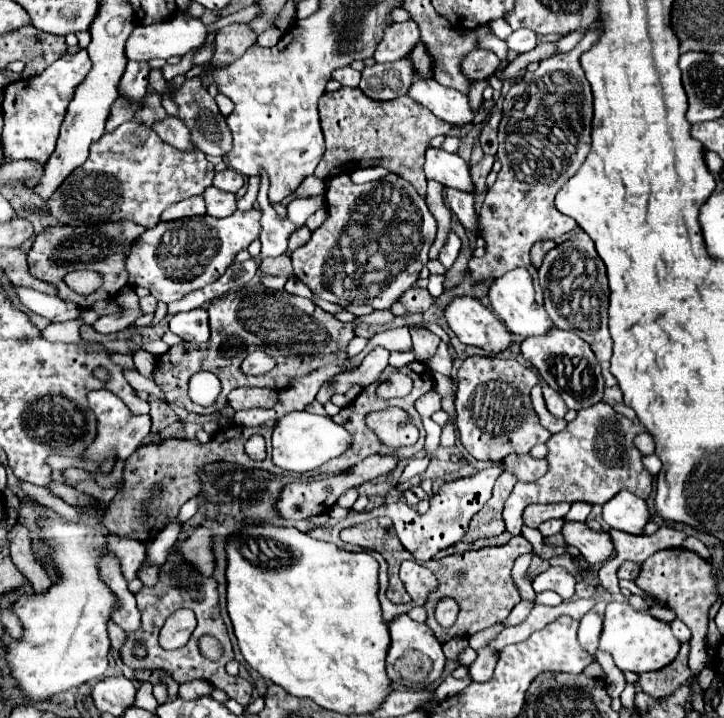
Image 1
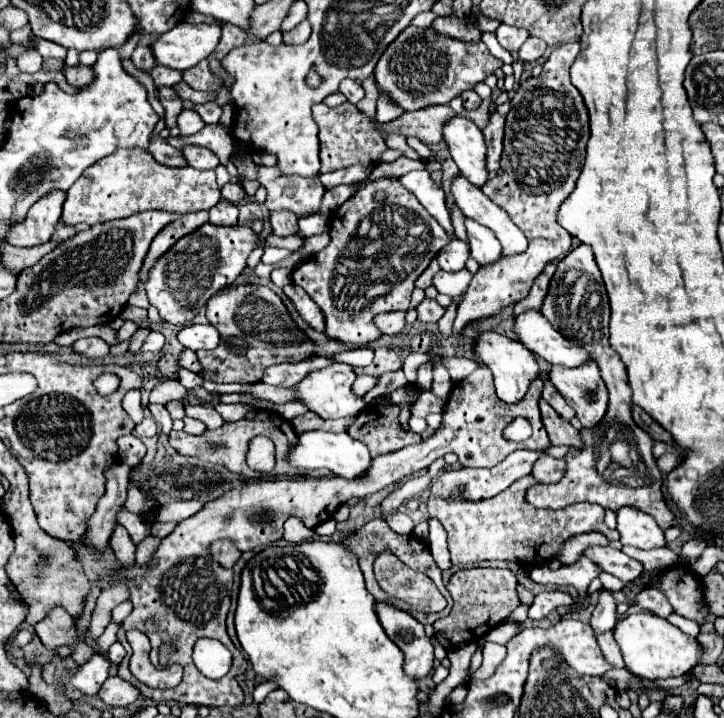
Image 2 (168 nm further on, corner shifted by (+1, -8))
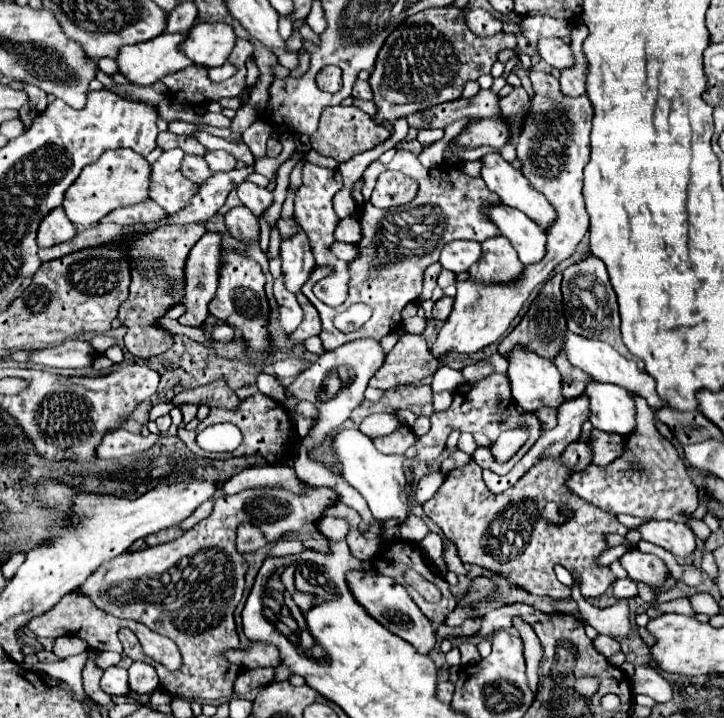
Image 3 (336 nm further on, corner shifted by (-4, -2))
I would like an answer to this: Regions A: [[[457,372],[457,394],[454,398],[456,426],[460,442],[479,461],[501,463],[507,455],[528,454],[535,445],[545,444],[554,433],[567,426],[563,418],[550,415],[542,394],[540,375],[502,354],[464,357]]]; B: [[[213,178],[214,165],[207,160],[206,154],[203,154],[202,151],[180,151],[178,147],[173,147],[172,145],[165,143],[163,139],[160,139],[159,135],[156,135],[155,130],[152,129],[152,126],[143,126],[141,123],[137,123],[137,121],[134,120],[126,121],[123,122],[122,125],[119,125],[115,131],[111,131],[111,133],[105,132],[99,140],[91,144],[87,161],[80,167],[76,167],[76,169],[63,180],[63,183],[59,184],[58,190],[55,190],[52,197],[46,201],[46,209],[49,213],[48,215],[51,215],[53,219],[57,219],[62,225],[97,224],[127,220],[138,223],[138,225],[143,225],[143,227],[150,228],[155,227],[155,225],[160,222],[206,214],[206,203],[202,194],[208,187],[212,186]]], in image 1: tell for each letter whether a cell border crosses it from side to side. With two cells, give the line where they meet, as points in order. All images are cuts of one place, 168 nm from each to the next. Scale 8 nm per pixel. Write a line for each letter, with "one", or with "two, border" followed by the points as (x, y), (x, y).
A: two, border (540, 383), (535, 384), (529, 391), (531, 405), (539, 423), (552, 433)
B: two, border (201, 195), (195, 194), (182, 198), (167, 206), (160, 214), (160, 221)

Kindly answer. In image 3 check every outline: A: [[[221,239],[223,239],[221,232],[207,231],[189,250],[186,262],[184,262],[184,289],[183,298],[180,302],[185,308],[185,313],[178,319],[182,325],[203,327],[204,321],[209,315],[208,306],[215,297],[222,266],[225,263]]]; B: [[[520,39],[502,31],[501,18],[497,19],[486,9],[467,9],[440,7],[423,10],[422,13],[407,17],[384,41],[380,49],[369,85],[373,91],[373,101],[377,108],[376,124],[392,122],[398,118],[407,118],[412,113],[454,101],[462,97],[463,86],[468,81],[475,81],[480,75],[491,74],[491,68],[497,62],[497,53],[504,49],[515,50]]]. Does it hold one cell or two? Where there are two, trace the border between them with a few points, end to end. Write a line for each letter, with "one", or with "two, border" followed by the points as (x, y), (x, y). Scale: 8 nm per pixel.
A: one
B: two, border (463, 9), (463, 22), (477, 35), (484, 37), (501, 31)

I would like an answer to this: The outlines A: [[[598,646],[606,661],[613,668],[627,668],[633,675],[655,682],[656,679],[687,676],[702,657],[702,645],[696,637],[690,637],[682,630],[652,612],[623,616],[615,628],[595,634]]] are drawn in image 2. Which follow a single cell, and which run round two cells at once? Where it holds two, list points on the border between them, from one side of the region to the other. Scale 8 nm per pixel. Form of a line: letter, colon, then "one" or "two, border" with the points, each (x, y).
A: two, border (615, 628), (614, 638), (625, 666)

